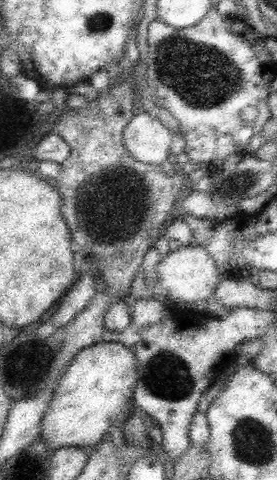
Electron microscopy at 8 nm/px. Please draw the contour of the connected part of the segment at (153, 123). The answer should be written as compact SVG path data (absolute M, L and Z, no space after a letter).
M138 110L124 128L124 145L132 157L143 165L160 165L171 154L172 132L160 118Z

